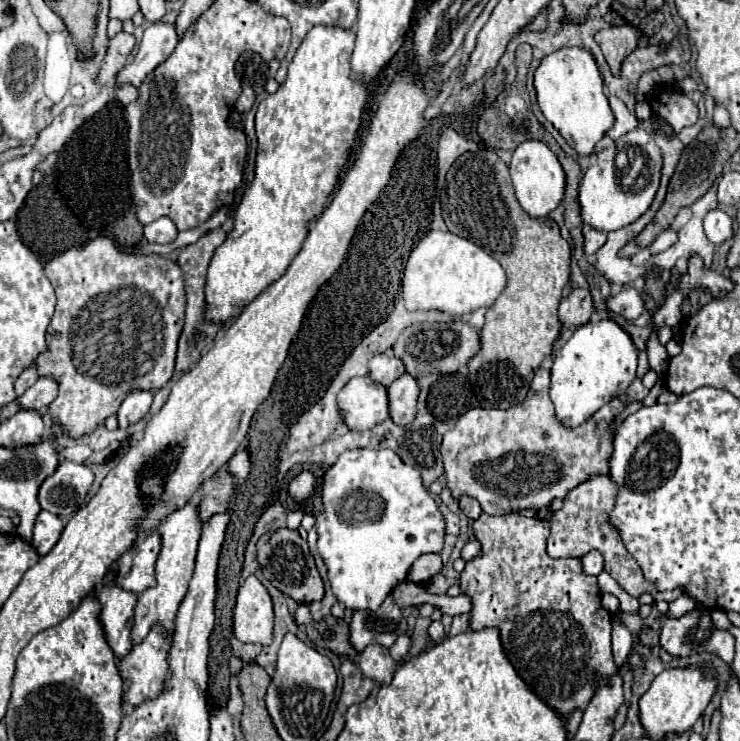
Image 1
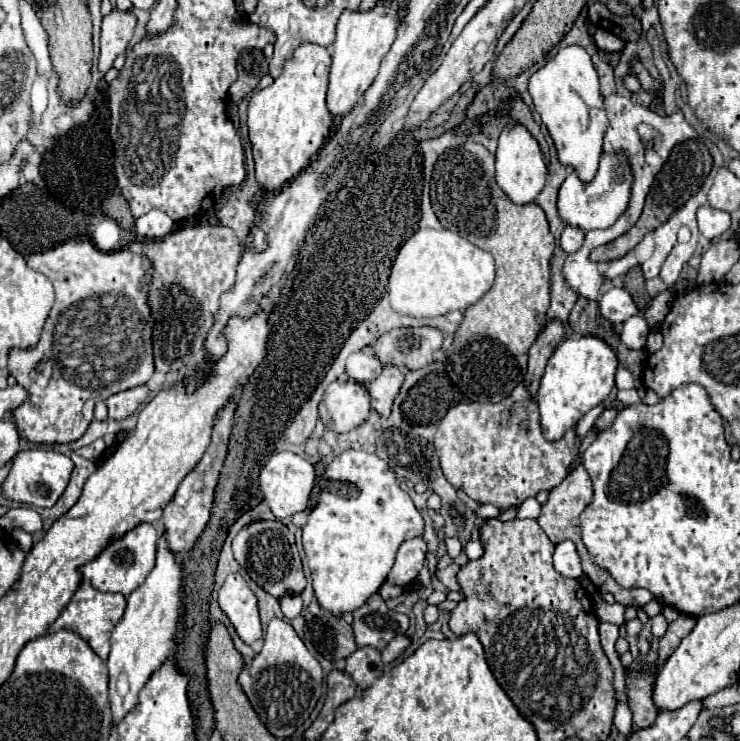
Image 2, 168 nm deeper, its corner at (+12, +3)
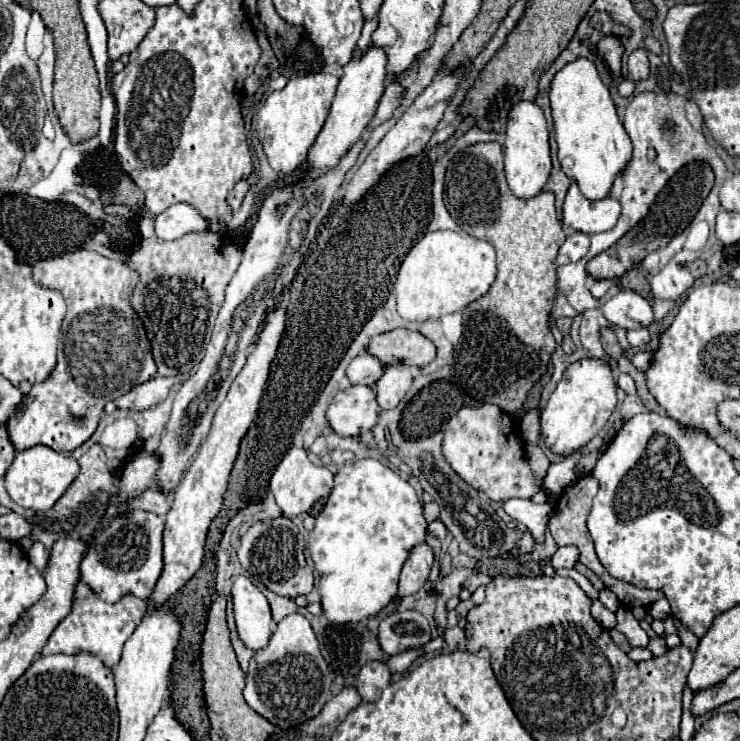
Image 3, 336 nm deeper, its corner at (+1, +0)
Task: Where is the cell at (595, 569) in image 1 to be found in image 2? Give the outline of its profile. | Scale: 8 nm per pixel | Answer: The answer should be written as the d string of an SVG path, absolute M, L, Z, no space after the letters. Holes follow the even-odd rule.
M562 541L556 545L554 551L554 567L558 573L564 577L574 577L578 579L582 575L582 563L576 553L576 547L572 541Z

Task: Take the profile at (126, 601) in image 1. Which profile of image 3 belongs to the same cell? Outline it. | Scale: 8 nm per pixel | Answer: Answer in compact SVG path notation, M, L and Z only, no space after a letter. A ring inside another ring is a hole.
M79 582L75 590L73 612L67 618L63 618L61 624L55 628L55 632L49 636L49 642L43 648L43 654L59 654L59 652L77 654L79 650L83 650L83 652L93 652L109 668L115 668L121 658L121 648L125 640L133 634L133 630L137 628L145 612L147 612L147 602L141 598L127 594L119 602L107 604L85 582Z

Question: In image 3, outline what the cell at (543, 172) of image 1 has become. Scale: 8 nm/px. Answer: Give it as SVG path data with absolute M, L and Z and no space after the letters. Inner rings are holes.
M519 102L507 120L505 134L505 178L517 198L533 198L543 192L551 176L551 148L543 110L535 102Z

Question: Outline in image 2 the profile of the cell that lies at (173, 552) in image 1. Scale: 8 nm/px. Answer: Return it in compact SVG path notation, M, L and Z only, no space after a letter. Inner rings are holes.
M164 537L158 541L158 555L156 555L156 567L148 575L146 583L140 585L132 595L128 597L128 605L124 611L124 617L114 627L110 637L110 655L108 655L108 699L112 709L112 723L122 721L138 703L138 693L150 679L150 675L160 669L160 665L168 659L168 655L174 651L174 635L176 635L176 621L178 621L178 609L180 609L180 579L182 579L182 567L180 559L168 551L168 545L164 543Z

